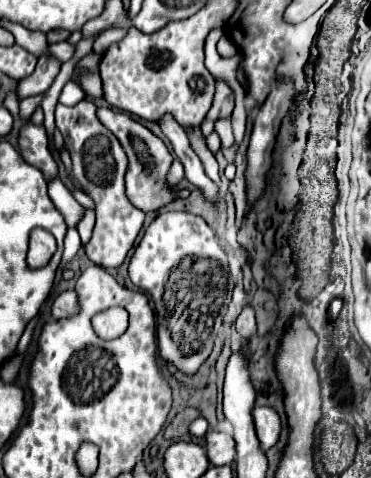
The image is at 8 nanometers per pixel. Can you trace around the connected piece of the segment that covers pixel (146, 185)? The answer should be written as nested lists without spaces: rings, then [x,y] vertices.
[[[98,108],[96,116],[120,140],[120,144],[124,146],[124,150],[128,154],[128,160],[130,160],[130,166],[126,172],[128,200],[142,212],[152,212],[152,210],[158,210],[158,208],[170,204],[174,194],[166,186],[166,174],[172,164],[172,154],[168,148],[164,148],[164,142],[160,138],[156,138],[154,134],[150,134],[148,128],[140,126],[140,122],[134,122],[134,118],[131,118],[126,112],[112,110],[112,108]]]

